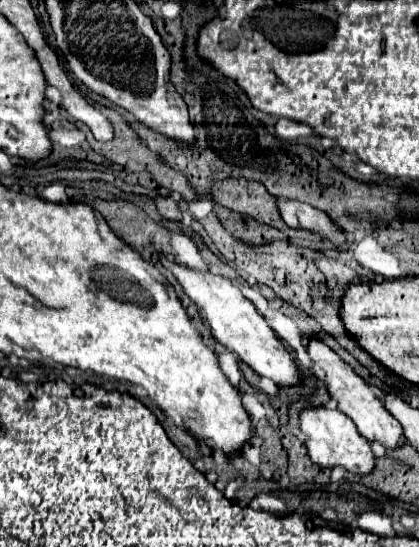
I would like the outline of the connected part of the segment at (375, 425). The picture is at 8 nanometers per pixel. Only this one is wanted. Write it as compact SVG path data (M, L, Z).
M309 338L309 344L307 344L307 352L311 356L311 360L323 368L325 372L325 384L327 384L327 390L329 390L329 396L331 400L337 402L337 408L347 414L361 436L365 436L367 440L375 440L379 444L383 444L385 448L397 448L399 446L399 440L403 438L403 432L401 432L401 426L399 422L385 410L383 402L373 394L373 390L369 388L369 384L353 372L353 368L349 364L345 364L323 340L319 338Z

